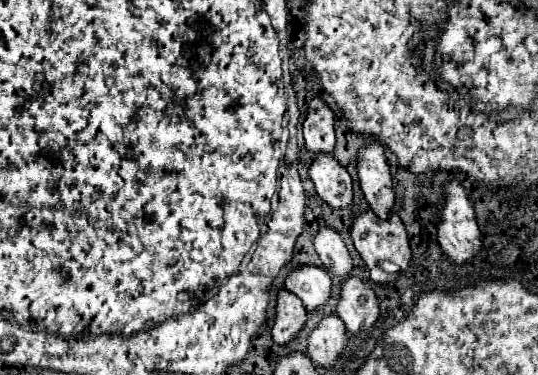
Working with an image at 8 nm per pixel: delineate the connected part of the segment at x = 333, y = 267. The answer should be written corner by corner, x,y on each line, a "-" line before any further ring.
320,225
314,235
314,249
320,255
324,269
336,277
350,275
352,259
350,253
338,235
338,231
330,225

